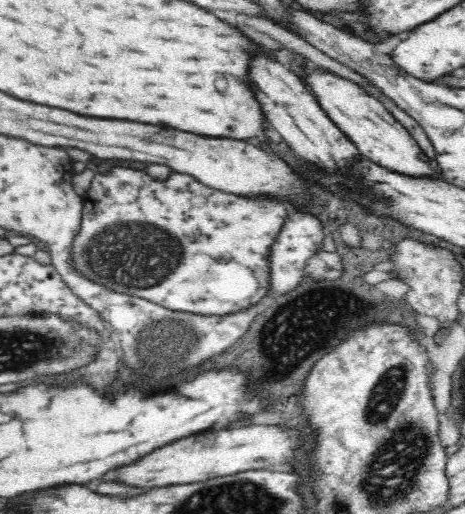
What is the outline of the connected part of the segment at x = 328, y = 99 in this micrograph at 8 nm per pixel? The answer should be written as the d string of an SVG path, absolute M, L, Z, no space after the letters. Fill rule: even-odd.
M310 74L308 78L320 106L326 110L326 114L334 120L334 124L358 146L361 156L374 164L410 178L424 180L446 180L446 173L440 167L440 163L434 158L428 158L414 140L414 136L402 124L396 122L390 112L379 101L364 90L360 90L356 84L336 78L332 74Z

